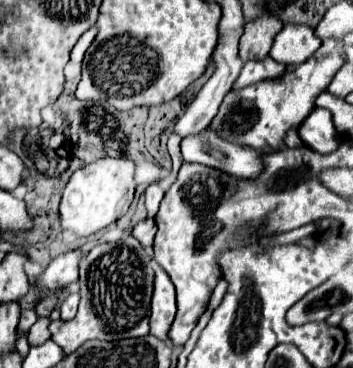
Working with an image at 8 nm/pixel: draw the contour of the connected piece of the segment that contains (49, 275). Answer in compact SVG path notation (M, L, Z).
M68 251L64 255L58 255L46 271L38 277L36 287L40 293L52 291L52 289L62 289L68 287L70 283L78 281L78 263L82 259L80 251Z

